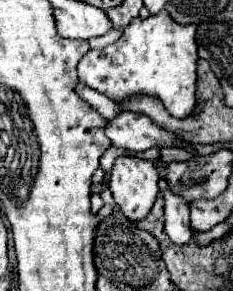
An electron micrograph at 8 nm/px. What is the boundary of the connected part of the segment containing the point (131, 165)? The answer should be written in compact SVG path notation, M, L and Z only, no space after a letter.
M127 156L117 158L111 170L109 190L127 220L143 220L159 194L159 174L155 164Z

